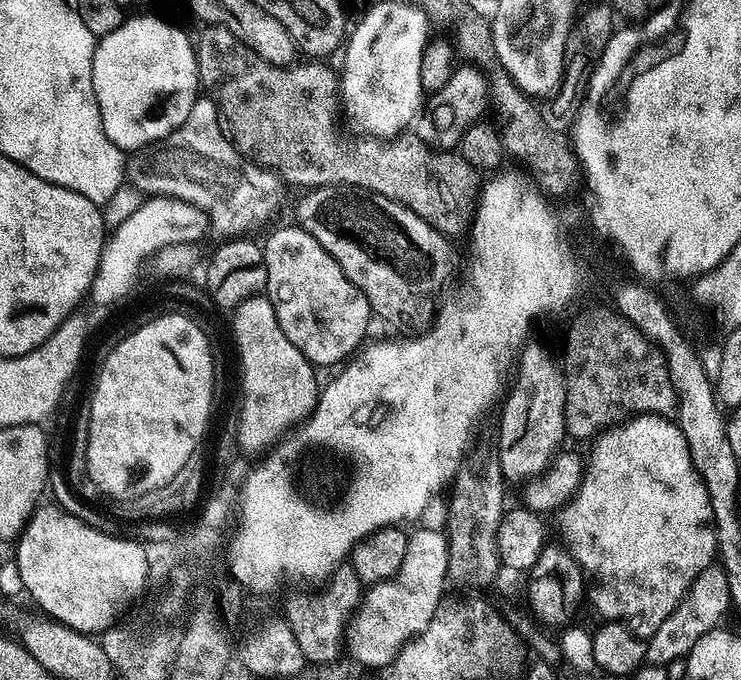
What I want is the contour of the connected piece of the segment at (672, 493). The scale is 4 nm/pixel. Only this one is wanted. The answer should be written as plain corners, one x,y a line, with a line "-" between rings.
634,416
621,423
605,428
600,435
591,441
592,453
586,456
584,476
580,479
577,490
563,508
559,509
560,536
563,547
578,562
578,566
586,577
586,600
592,603
592,608
601,616
604,622
623,624
625,629
633,635
647,638
670,618
674,606
678,606
680,599
688,592
688,588
698,578
702,570
708,568
717,559
715,526
713,524
710,494
704,485
703,478
694,466
690,456
690,446
683,436
675,419
666,416

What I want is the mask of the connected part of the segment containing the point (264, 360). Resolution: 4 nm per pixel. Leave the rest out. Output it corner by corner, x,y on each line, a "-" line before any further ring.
267,295
250,297
234,309
231,316
232,336
236,339
236,352
240,355
240,388
244,391
244,397
240,400
240,421
234,424
236,442
241,453
264,454
312,415
318,395
317,369
305,358
302,350
298,350
298,346
294,346
294,342
282,334
282,326
278,326
274,306
268,301

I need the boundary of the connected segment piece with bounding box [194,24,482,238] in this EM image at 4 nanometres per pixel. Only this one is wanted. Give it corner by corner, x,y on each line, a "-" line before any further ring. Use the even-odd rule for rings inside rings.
209,24
201,27
200,41
195,41
196,61
198,62
198,70
200,71
200,83
205,89
216,92
220,88
220,96
218,95
218,107
222,117
222,123
226,129
227,135
230,137
236,149
240,151
242,156
247,156
253,164
260,165
261,168
269,169
280,177
285,185
301,184
301,189
311,190
313,188
324,188
328,184
352,184
356,188
365,188
374,194
382,194
386,198
390,198
394,202
398,202
402,206
406,206
406,210
414,210
414,214
418,214
418,218
422,218
434,230
438,230
444,236
449,238
457,238
469,231
473,224
473,217
476,214
476,206
482,191
482,176
477,172
474,166
470,166
470,162
466,162
455,151
452,150
433,150
423,139
419,140
416,136
408,136
409,134
401,134
387,142
377,140
375,138
360,138
356,148
351,148
348,144
339,144
336,136
332,133
332,104
334,108
334,72
327,68
324,62
303,62
297,63
291,68
279,68
270,62
266,62
258,54
254,54
254,50
250,50
241,40
234,38
234,34
230,34
230,30
226,30
217,24

